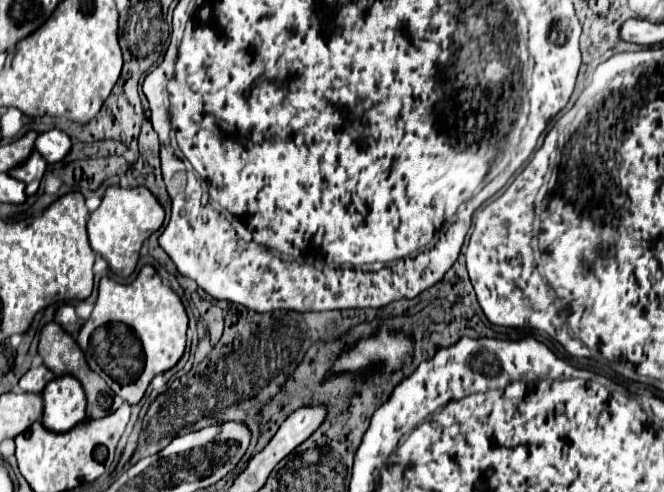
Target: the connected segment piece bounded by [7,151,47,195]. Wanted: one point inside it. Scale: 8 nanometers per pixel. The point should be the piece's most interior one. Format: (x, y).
(31, 172)

